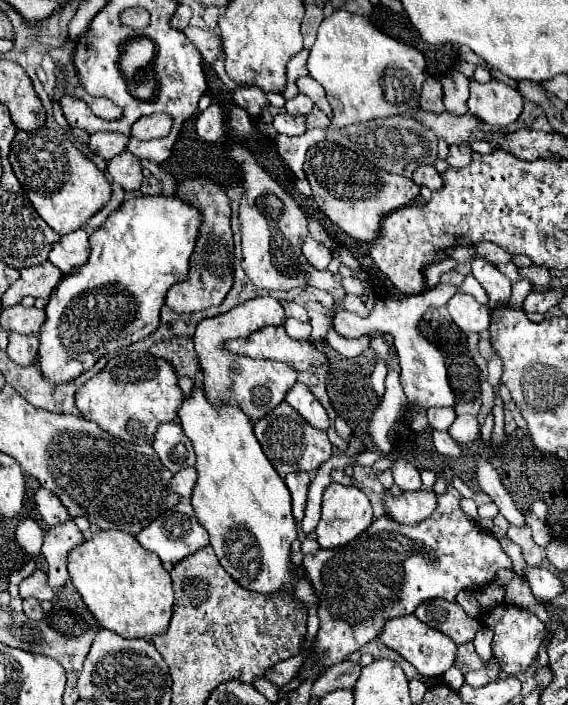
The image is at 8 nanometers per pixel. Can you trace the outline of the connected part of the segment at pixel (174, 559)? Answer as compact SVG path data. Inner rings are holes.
M179 502L177 520L175 516L169 516L171 514L163 514L137 536L139 544L145 550L155 552L161 562L177 564L189 554L195 554L209 544L209 536L203 526L199 526L189 502Z

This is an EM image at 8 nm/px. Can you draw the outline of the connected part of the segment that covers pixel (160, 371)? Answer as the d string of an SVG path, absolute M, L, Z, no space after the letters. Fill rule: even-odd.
M149 352L113 356L107 366L75 394L75 406L83 418L97 422L101 430L131 444L153 444L157 426L179 418L183 400L185 396L177 384L175 368L165 360L153 358Z

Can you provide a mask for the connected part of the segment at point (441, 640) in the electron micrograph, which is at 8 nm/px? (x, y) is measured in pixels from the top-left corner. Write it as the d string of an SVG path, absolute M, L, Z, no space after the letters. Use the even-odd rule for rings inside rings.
M413 614L403 616L403 618L393 618L391 622L387 622L387 626L379 638L383 644L387 644L395 652L399 652L407 662L411 662L417 668L417 672L423 674L423 678L443 676L457 658L457 644L443 632L433 630L427 624L423 624L421 620L417 620Z

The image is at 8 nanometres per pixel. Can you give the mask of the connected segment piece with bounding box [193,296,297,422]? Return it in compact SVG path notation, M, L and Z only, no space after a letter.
M271 296L247 300L221 316L213 316L199 322L193 342L203 368L205 396L213 406L239 406L249 416L251 422L257 422L285 400L285 394L297 382L297 372L291 366L283 362L253 360L247 356L227 354L221 348L221 344L229 338L245 338L267 324L283 324L283 322L285 322L283 306Z

